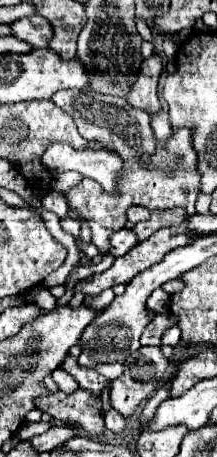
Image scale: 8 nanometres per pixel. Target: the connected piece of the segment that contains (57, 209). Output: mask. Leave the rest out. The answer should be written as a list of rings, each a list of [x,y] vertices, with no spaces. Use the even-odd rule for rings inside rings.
[[[49,192],[41,198],[41,202],[43,202],[45,210],[55,212],[59,218],[63,218],[67,214],[67,202],[65,202],[65,196],[61,192]]]

